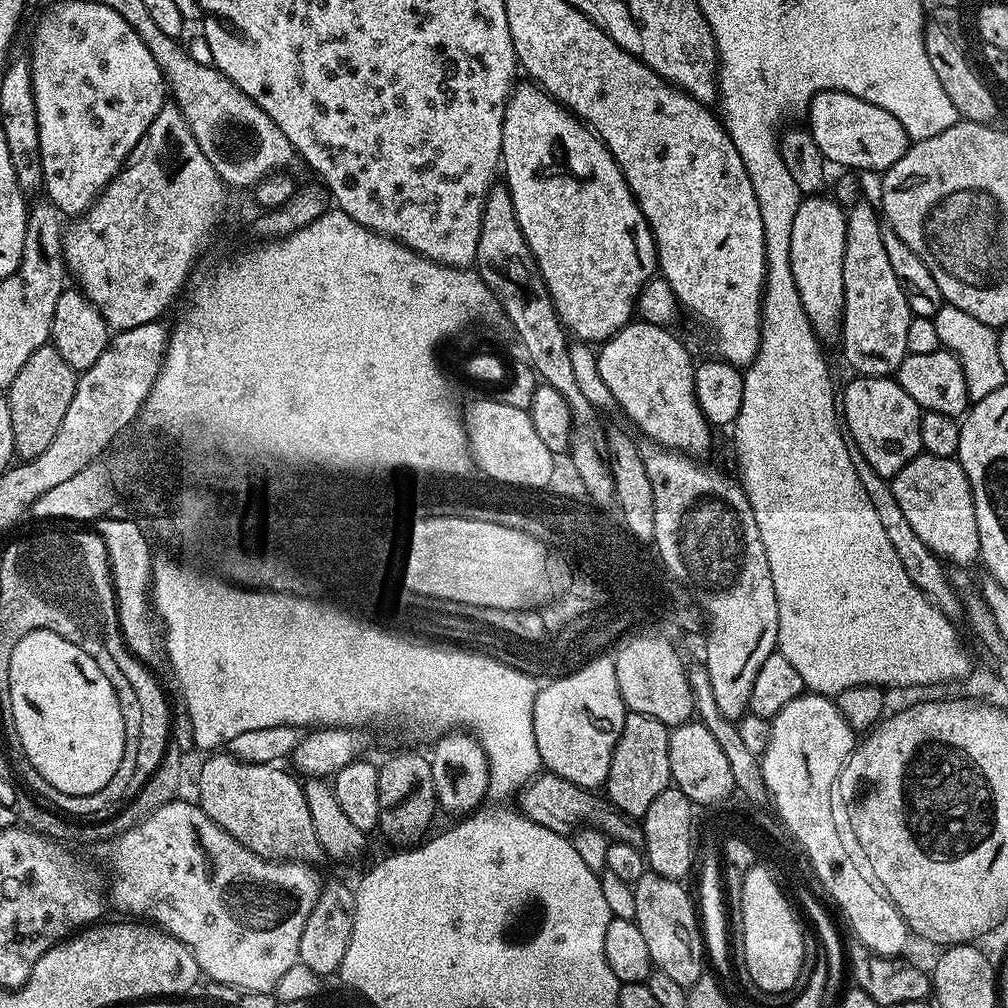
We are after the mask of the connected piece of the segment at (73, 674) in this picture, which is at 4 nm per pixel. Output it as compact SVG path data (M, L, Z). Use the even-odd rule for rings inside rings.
M39 628L14 646L10 654L9 684L18 743L34 770L62 794L100 789L100 784L112 776L116 760L120 760L120 712L116 712L116 700L112 700L112 688L108 688L110 678L98 670L98 662L86 650L74 646L74 642Z

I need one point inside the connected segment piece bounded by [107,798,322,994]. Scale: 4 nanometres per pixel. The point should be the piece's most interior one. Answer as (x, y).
(243, 916)

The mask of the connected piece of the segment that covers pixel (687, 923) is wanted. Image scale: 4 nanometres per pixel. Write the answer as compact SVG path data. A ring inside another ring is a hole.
M647 871L632 885L634 890L634 914L638 930L642 930L642 938L650 950L650 958L655 971L674 978L678 986L685 990L691 988L698 978L706 975L704 956L706 945L701 921L698 919L698 908L688 897L685 885L678 880L659 876L657 872Z

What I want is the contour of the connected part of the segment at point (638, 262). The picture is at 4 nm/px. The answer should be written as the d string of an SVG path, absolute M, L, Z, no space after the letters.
M535 82L523 83L524 84L517 83L515 87L513 87L512 94L508 98L508 105L504 111L504 121L502 122L502 150L500 151L502 157L502 176L505 176L505 178L508 179L504 180L506 181L506 187L508 189L509 196L513 200L514 214L517 215L518 226L521 228L521 232L525 236L525 240L528 243L529 249L533 254L533 258L536 260L537 270L539 270L540 276L544 280L545 286L548 288L549 296L552 299L554 310L557 312L558 319L564 325L565 329L567 329L567 331L571 333L571 335L575 337L577 341L603 342L611 338L615 332L622 331L624 327L630 323L630 321L633 319L634 313L636 312L636 300L638 297L640 297L640 291L644 289L644 283L648 280L653 279L653 277L657 275L658 265L656 263L656 240L652 236L650 226L646 222L646 218L642 214L642 210L638 206L638 202L634 198L634 194L630 190L630 186L622 174L622 170L618 166L618 162L610 154L610 150L604 144L604 141L601 140L600 137L597 136L596 133L593 132L592 129L589 128L588 125L585 124L579 116L575 116L575 114L573 114L573 112L569 112L568 109L564 107L564 105L559 104L556 99L554 99L552 96L549 96L548 93L545 92L539 84Z

